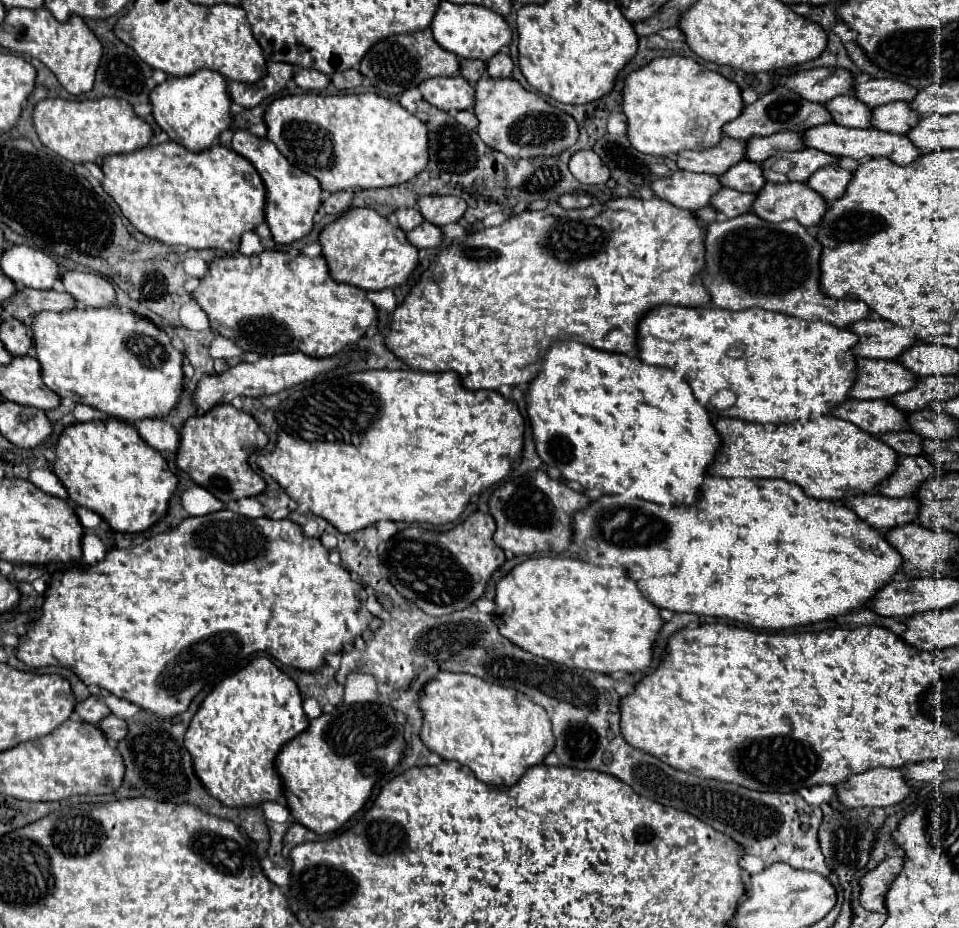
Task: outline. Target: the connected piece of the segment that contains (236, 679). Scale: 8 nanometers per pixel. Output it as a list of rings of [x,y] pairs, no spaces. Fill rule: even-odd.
[[[258,656],[216,684],[202,700],[186,730],[184,744],[192,756],[196,776],[210,796],[222,804],[258,806],[268,800],[284,802],[274,758],[282,746],[304,732],[308,724],[296,682],[278,670],[270,658]]]

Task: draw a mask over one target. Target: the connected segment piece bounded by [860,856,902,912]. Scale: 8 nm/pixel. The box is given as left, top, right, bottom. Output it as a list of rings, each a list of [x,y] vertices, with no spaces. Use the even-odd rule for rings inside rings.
[[[894,856],[882,860],[882,864],[866,872],[860,878],[860,904],[870,912],[880,912],[884,908],[884,894],[900,870],[902,858]]]

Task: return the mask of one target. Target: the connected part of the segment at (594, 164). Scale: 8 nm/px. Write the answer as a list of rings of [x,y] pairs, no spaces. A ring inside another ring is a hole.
[[[578,150],[570,156],[568,164],[572,176],[586,186],[596,186],[596,184],[606,184],[610,180],[610,170],[602,164],[600,156],[594,154],[592,150]]]

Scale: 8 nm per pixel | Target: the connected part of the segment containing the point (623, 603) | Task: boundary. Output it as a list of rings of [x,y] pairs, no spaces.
[[[540,556],[524,560],[496,582],[494,604],[496,612],[492,616],[498,624],[498,632],[512,644],[550,662],[600,674],[640,672],[648,668],[652,662],[654,638],[664,624],[660,618],[660,608],[642,596],[636,582],[628,578],[626,570],[592,566],[576,558]]]

